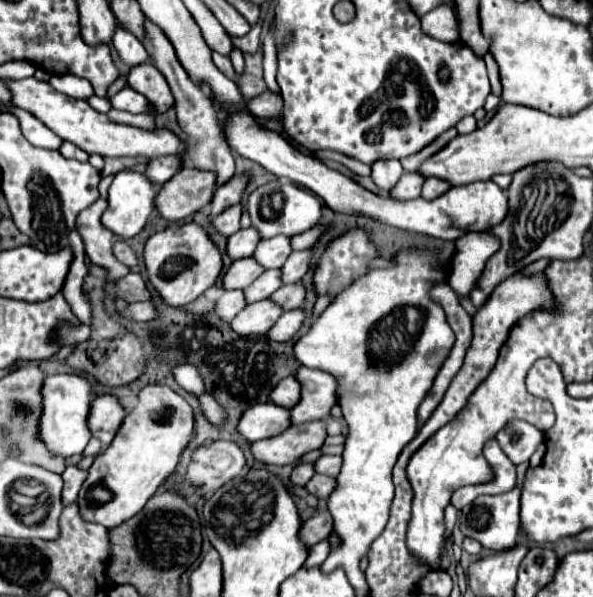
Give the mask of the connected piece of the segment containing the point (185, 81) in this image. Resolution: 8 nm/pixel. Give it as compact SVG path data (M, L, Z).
M144 19L144 39L142 45L148 53L148 57L154 61L154 65L158 67L158 71L166 77L166 81L170 83L170 89L176 97L174 109L176 109L176 117L178 117L178 125L182 127L182 131L186 133L186 141L184 141L184 153L186 153L186 161L190 165L194 165L196 169L202 171L214 171L216 173L216 183L222 185L226 183L232 175L234 175L234 155L230 151L230 145L224 137L224 129L220 125L220 117L218 111L214 109L212 101L208 99L208 95L188 77L186 69L180 65L172 43L168 41L168 37L162 33L162 29L158 25L154 25L150 19Z

